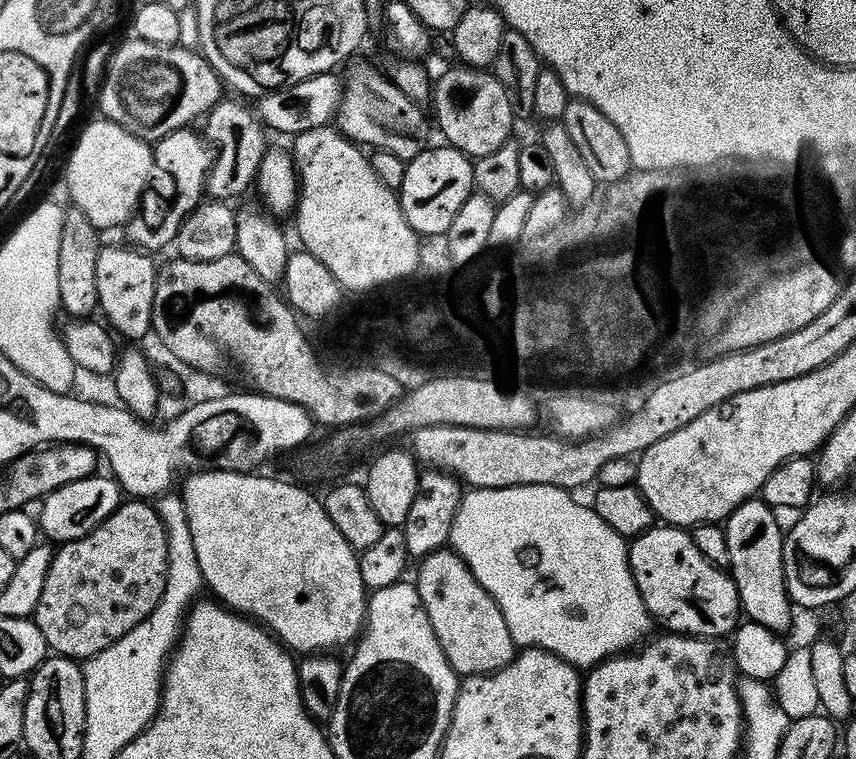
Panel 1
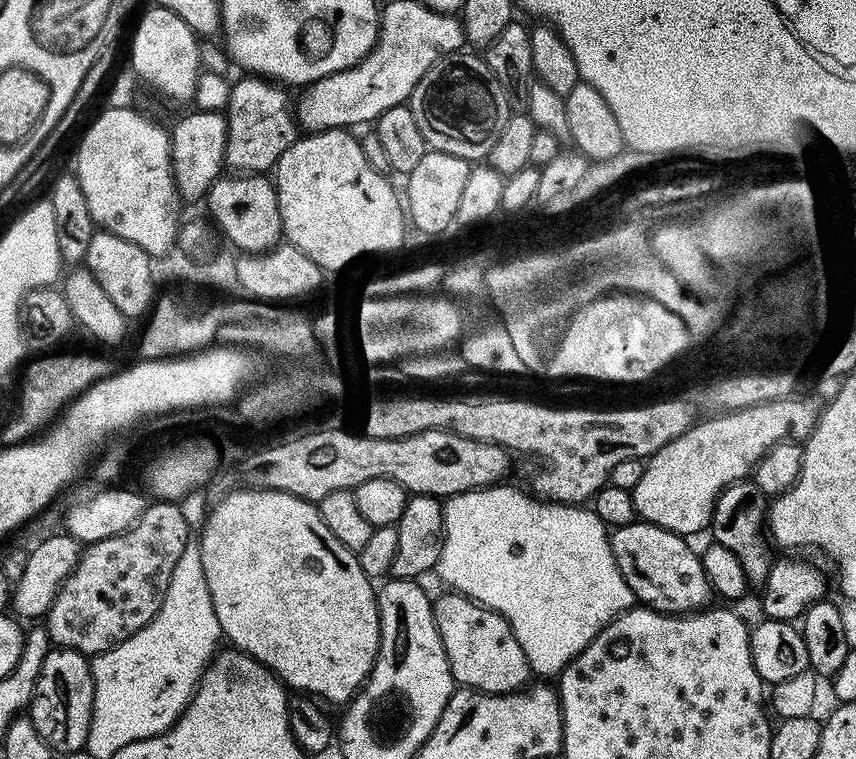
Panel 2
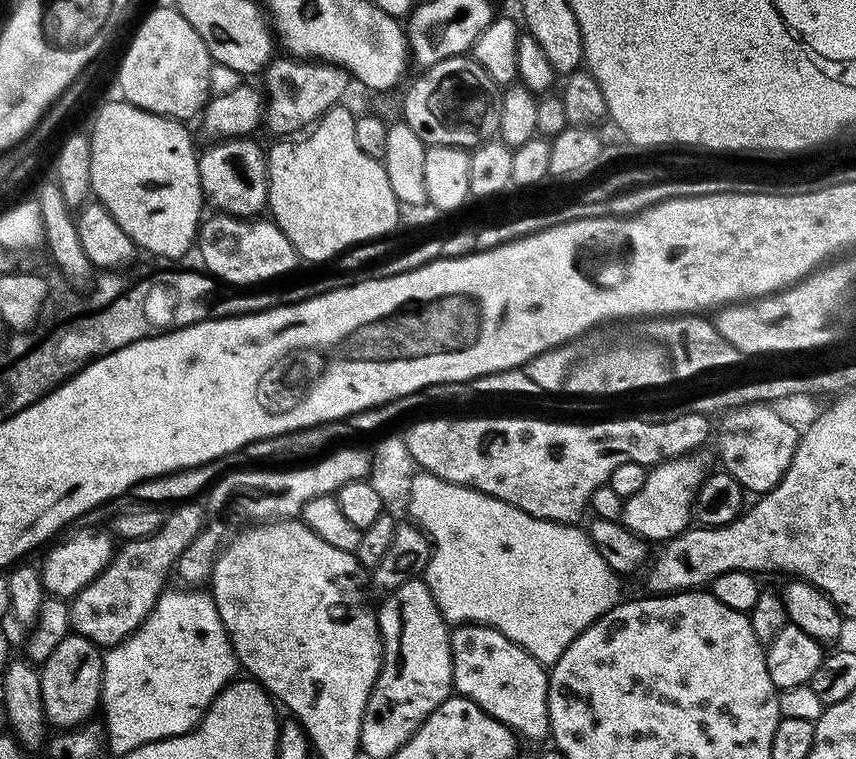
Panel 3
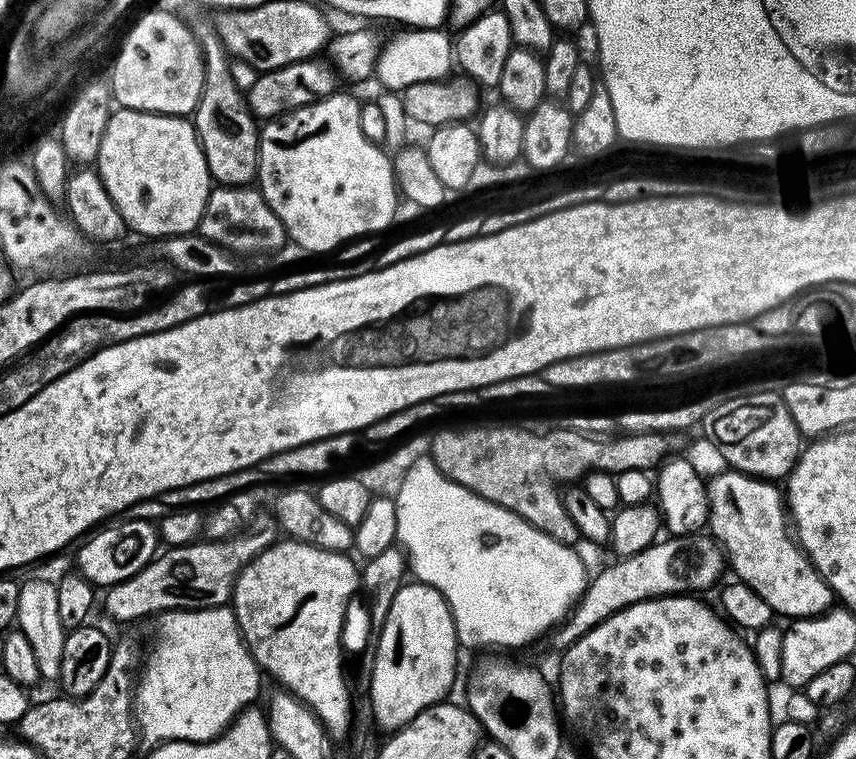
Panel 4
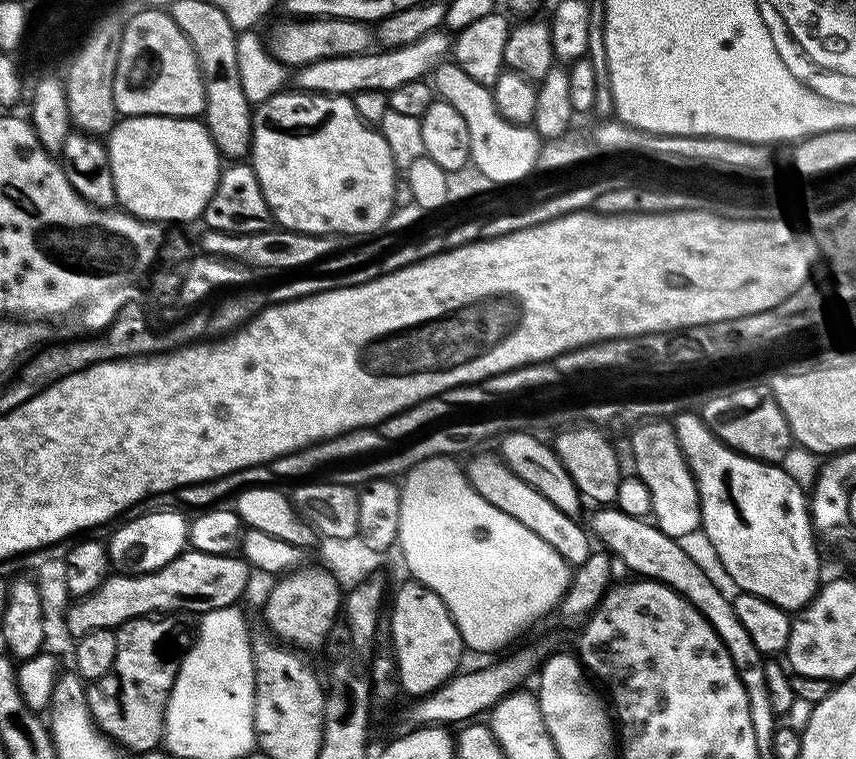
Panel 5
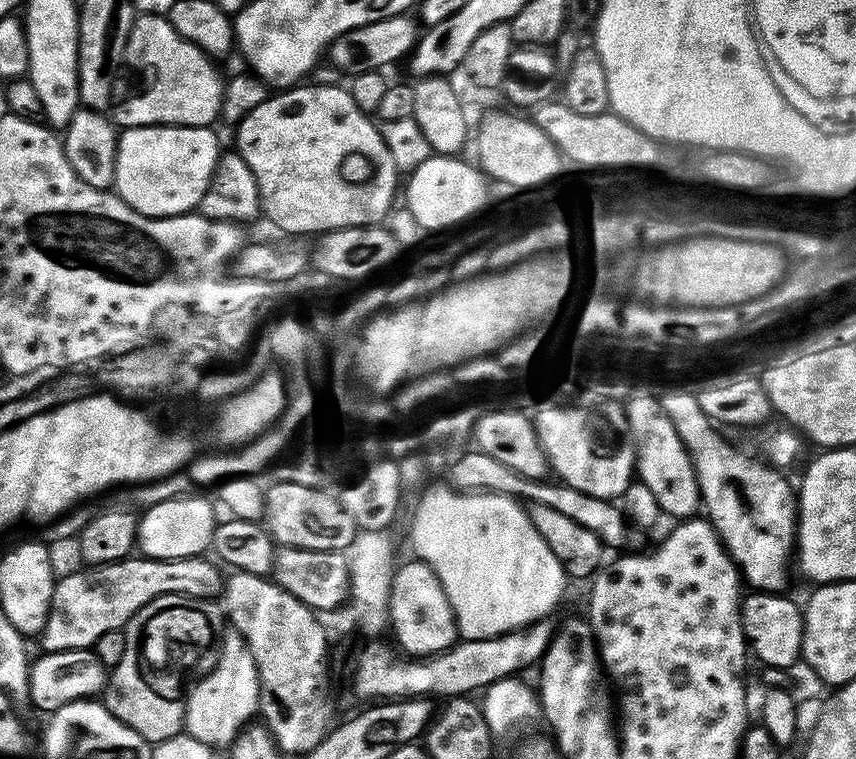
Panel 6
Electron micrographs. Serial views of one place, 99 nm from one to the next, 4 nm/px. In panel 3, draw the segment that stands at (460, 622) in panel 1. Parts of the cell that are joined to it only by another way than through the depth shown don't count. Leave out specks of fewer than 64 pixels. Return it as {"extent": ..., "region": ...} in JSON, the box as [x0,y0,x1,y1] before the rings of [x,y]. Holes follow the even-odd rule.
{"extent":[448,624,549,740],"region":[[[457,624],[448,641],[452,647],[452,686],[486,714],[528,740],[549,735],[548,672],[522,646],[489,624]]]}

